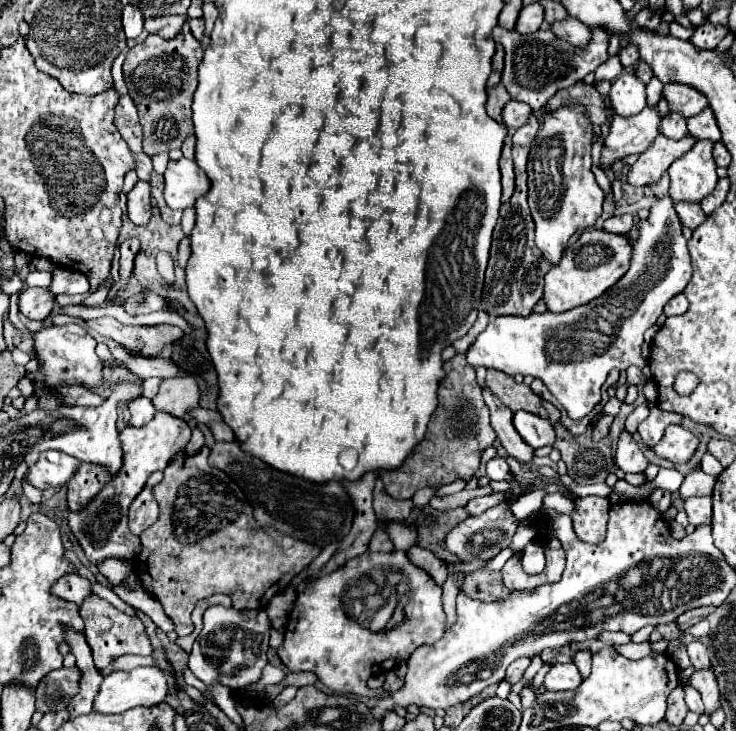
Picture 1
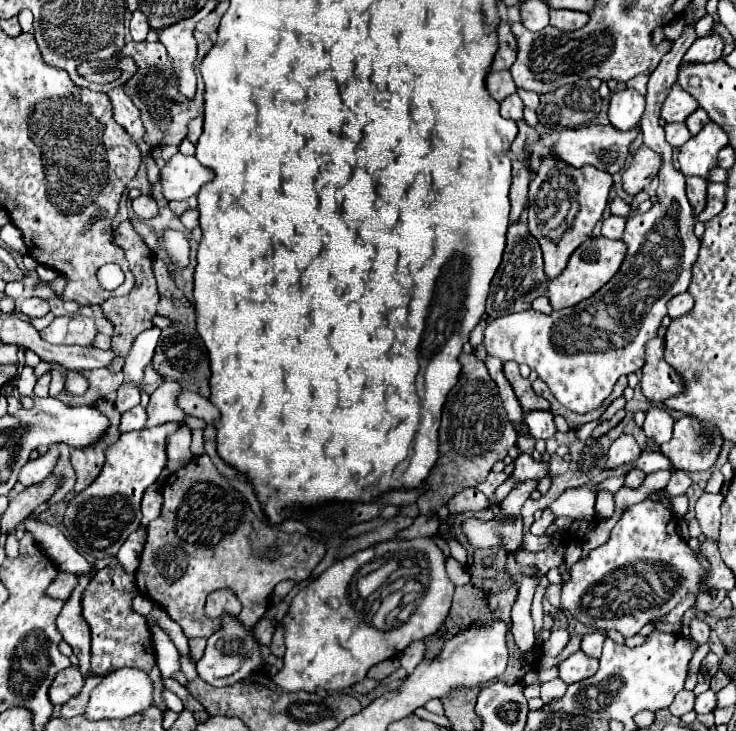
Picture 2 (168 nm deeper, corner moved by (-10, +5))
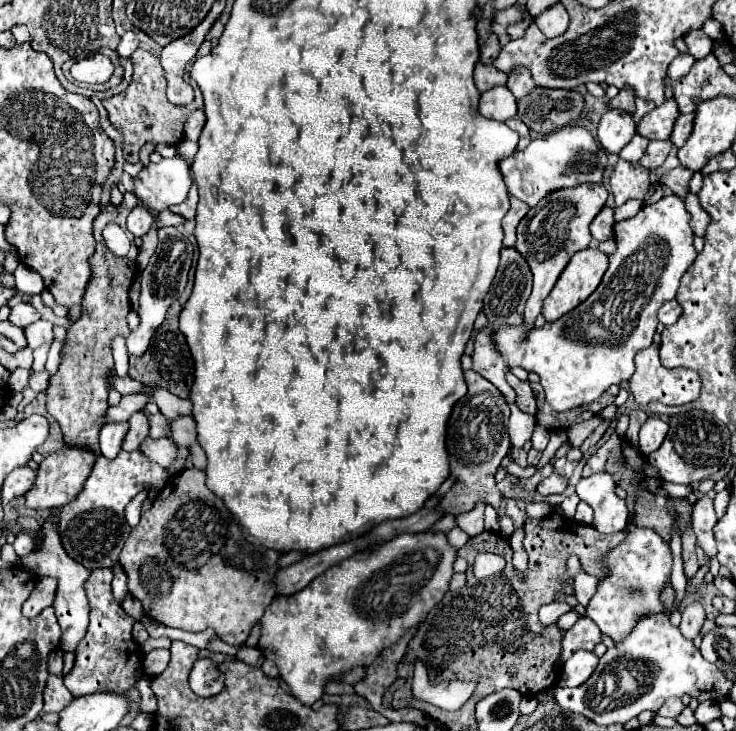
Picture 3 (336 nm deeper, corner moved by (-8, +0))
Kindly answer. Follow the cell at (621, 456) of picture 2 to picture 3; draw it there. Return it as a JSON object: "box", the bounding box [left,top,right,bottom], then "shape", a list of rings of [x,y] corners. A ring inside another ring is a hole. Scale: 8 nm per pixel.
{"box":[576,474,628,534],"shape":[[[592,474],[590,478],[582,478],[576,486],[578,498],[588,502],[594,510],[591,525],[602,534],[616,534],[626,526],[628,508],[626,502],[616,496],[614,488],[610,474]]]}

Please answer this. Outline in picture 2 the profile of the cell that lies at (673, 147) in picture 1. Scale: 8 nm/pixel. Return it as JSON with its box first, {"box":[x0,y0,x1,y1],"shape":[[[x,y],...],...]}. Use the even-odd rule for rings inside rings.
{"box":[622,145,662,195],"shape":[[[642,145],[638,151],[636,151],[636,155],[634,155],[634,161],[632,161],[632,165],[624,171],[624,175],[622,175],[622,181],[624,181],[624,189],[628,191],[628,193],[632,193],[632,195],[636,195],[636,193],[640,193],[646,185],[650,185],[650,181],[658,175],[658,171],[660,171],[660,161],[662,161],[662,157],[656,153],[656,151],[652,151],[652,149],[648,149],[646,145]]]}

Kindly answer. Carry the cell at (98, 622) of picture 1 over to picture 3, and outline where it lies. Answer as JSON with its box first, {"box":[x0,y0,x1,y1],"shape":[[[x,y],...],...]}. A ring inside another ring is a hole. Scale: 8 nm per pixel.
{"box":[64,568,144,698],"shape":[[[98,568],[92,570],[88,580],[84,582],[84,590],[90,602],[90,624],[86,636],[78,642],[76,660],[70,674],[64,676],[64,684],[74,698],[96,694],[96,692],[116,692],[122,694],[130,690],[136,678],[144,672],[142,670],[142,652],[140,646],[132,638],[132,626],[136,618],[128,616],[120,602],[112,596],[112,570]]]}

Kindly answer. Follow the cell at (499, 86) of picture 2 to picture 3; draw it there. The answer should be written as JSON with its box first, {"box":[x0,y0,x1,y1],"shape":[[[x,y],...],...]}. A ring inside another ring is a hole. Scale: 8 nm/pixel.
{"box":[474,62,506,92],"shape":[[[478,62],[476,70],[474,70],[474,82],[476,82],[480,92],[486,92],[486,90],[490,90],[494,86],[504,84],[506,82],[506,74],[500,72],[500,70],[494,70],[492,64]]]}

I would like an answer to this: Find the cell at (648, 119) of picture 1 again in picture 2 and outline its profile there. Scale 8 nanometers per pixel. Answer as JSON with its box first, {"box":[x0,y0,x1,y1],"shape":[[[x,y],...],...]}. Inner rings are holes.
{"box":[528,123,638,173],"shape":[[[590,123],[590,125],[584,125],[580,129],[564,129],[560,133],[544,133],[540,135],[540,141],[536,145],[530,145],[528,147],[528,153],[530,153],[530,171],[536,171],[536,167],[540,165],[540,157],[548,157],[550,151],[560,157],[562,161],[568,161],[570,165],[576,165],[576,167],[584,167],[584,165],[594,165],[596,169],[604,169],[608,173],[618,173],[624,163],[626,163],[626,157],[630,155],[630,145],[632,141],[638,137],[638,129],[628,129],[628,131],[622,131],[622,129],[616,129],[614,125],[600,125],[600,123]]]}

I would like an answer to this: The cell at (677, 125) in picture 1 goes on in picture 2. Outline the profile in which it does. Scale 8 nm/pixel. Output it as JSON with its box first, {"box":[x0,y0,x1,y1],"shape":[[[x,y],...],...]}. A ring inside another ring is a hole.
{"box":[664,123,692,147],"shape":[[[666,123],[664,129],[666,129],[666,141],[672,147],[682,147],[692,137],[686,123]]]}

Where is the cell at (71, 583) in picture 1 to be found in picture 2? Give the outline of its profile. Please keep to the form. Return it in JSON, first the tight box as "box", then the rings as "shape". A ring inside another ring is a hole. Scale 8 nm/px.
{"box":[46,571,78,599],"shape":[[[60,571],[56,575],[56,579],[52,581],[52,585],[46,589],[46,593],[50,597],[56,597],[56,599],[68,599],[72,595],[72,591],[76,589],[78,585],[78,577],[74,573],[66,573],[66,571]]]}

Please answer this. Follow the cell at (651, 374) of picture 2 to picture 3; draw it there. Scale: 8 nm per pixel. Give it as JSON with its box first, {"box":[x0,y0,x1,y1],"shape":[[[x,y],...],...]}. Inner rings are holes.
{"box":[628,344,700,406],"shape":[[[656,344],[638,350],[638,354],[634,358],[634,364],[636,364],[636,370],[630,376],[628,384],[630,384],[630,392],[632,392],[634,400],[640,406],[646,406],[650,400],[660,400],[660,402],[664,402],[668,406],[680,406],[680,404],[688,404],[688,402],[696,400],[698,394],[700,394],[700,378],[698,378],[698,374],[694,370],[688,370],[688,368],[674,368],[674,370],[662,368]]]}

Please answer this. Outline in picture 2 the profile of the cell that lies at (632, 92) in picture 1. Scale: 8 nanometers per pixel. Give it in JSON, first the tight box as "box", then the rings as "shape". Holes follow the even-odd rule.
{"box":[608,87,644,129],"shape":[[[624,87],[610,95],[608,119],[618,129],[632,129],[638,125],[644,113],[644,95],[636,89]]]}

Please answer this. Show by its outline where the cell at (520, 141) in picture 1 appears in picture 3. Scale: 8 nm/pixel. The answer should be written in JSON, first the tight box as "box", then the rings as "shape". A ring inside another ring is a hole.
{"box":[506,66,536,98],"shape":[[[518,66],[514,68],[510,74],[508,74],[508,82],[506,86],[510,88],[510,92],[516,96],[516,98],[524,98],[526,94],[530,94],[530,90],[536,86],[534,80],[532,80],[532,74],[526,66]]]}

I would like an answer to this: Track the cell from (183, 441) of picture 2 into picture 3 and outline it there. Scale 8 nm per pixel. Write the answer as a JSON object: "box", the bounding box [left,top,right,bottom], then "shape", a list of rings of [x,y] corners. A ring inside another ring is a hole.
{"box":[140,438,176,468],"shape":[[[146,438],[142,444],[140,444],[140,452],[152,460],[152,462],[158,462],[162,468],[168,468],[172,464],[172,460],[176,458],[176,444],[172,442],[172,438],[158,438],[158,440],[152,440],[152,438]]]}

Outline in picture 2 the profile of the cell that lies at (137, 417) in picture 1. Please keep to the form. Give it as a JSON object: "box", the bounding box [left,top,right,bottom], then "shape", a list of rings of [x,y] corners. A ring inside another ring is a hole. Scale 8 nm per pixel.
{"box":[120,405,148,431],"shape":[[[136,405],[132,407],[130,411],[122,413],[122,423],[120,423],[120,431],[134,431],[134,429],[142,429],[146,427],[146,419],[148,419],[148,413],[146,413],[146,407],[142,405]]]}

